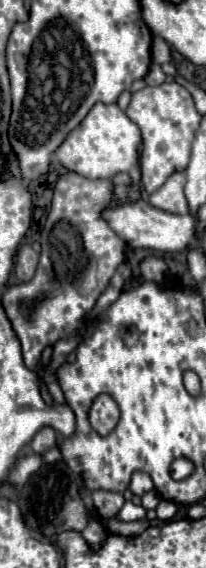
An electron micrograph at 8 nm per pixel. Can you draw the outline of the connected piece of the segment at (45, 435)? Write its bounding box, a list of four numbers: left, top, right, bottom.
[31,426,57,454]

